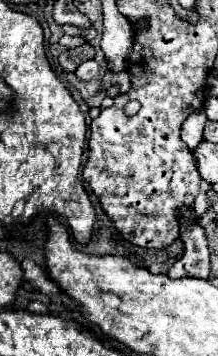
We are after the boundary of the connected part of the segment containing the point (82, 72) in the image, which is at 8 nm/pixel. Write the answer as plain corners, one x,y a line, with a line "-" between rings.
95,59
83,61
83,63
77,67
77,71
75,71
75,77
77,77
79,81
93,81
97,75
99,75
99,65
97,65

